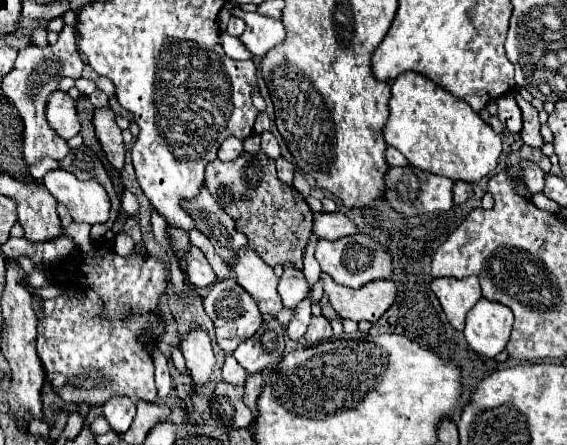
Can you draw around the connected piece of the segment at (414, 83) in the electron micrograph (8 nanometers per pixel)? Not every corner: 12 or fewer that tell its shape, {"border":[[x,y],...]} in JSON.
{"border":[[425,75],[391,85],[385,143],[479,183],[499,135]]}

